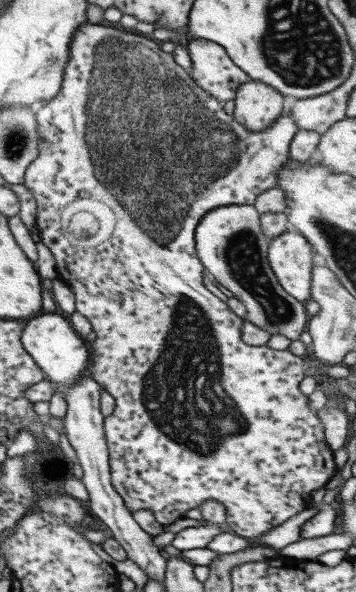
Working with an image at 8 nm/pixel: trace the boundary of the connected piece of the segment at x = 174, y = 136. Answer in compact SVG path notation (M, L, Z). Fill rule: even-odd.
M87 22L79 26L70 42L70 57L64 68L61 90L55 96L55 100L47 104L49 110L39 110L37 114L39 134L47 142L40 144L39 156L27 167L22 183L35 197L36 226L41 241L55 257L57 278L71 289L75 295L76 311L89 320L92 332L96 334L90 350L89 376L109 392L116 402L113 413L104 418L113 488L121 495L131 513L148 509L162 525L169 525L178 518L185 517L189 510L200 508L204 502L220 502L226 508L226 528L236 535L252 540L308 509L313 503L311 492L326 485L338 466L335 464L334 450L331 450L326 441L324 424L310 408L309 397L300 389L300 382L306 378L303 358L289 349L278 351L269 346L254 347L243 342L241 329L244 318L235 315L225 302L203 285L205 268L196 254L194 234L199 221L212 208L230 204L253 205L262 192L276 186L278 172L289 162L289 149L298 126L289 112L281 115L262 131L248 131L233 115L225 112L220 100L202 89L193 77L175 62L172 53L162 49L162 43L149 36L131 34L121 27L103 26L101 22ZM79 196L99 196L99 200L109 204L117 216L115 230L111 232L113 238L107 238L95 250L84 251L77 246L71 246L65 234L58 235L61 230L61 212L69 202L77 200Z

